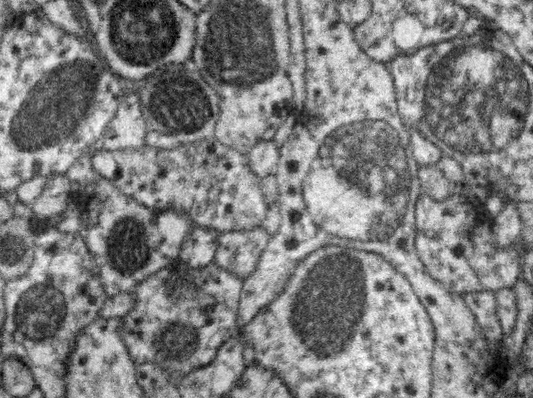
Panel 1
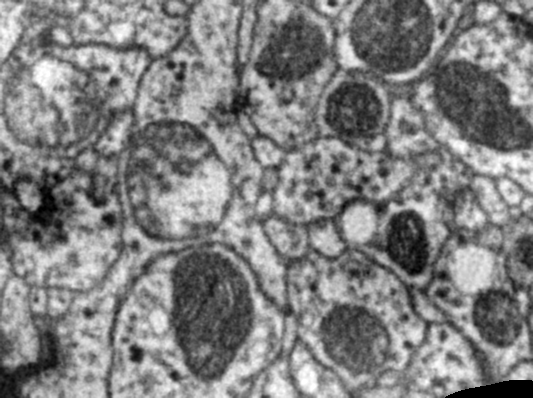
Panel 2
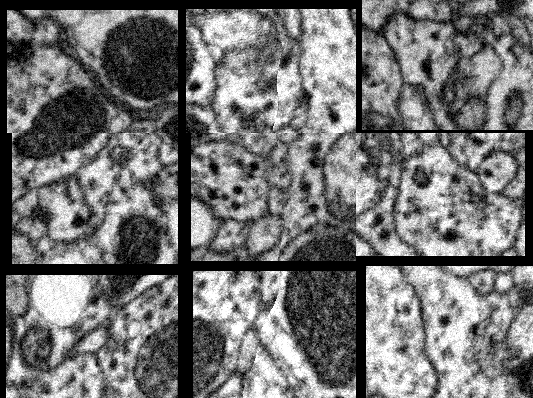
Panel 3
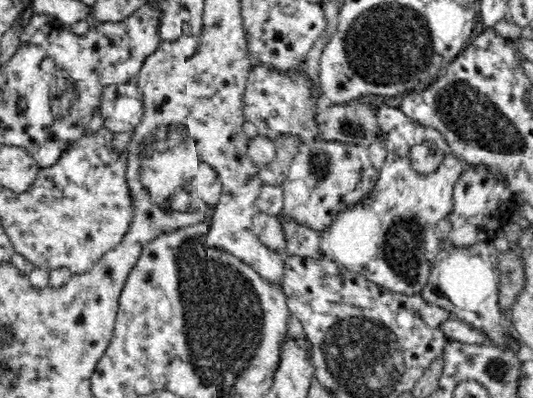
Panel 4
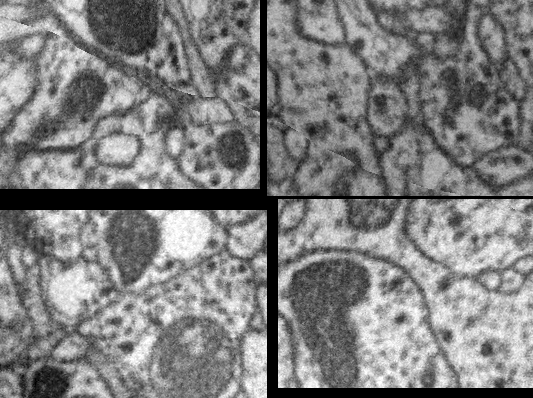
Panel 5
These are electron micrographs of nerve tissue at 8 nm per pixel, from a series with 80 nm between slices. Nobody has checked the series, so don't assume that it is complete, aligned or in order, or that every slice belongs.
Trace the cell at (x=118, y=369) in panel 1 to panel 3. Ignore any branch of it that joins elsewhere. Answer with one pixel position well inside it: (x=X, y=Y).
(x=81, y=379)

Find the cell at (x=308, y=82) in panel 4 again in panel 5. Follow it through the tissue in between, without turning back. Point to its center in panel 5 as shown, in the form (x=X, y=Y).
(x=242, y=79)

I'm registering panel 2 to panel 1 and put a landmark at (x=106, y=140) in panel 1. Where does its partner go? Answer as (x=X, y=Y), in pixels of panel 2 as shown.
(x=429, y=138)

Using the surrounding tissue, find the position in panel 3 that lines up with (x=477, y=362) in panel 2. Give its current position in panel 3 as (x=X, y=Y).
(x=57, y=389)

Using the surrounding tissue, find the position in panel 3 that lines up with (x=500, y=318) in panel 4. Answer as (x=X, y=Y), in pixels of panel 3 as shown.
(x=31, y=335)

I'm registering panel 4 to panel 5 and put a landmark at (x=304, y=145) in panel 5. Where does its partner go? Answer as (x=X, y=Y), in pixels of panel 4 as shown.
(x=250, y=151)

